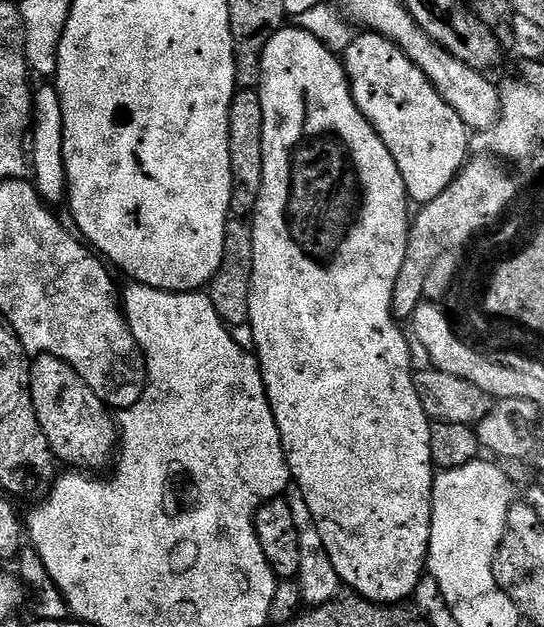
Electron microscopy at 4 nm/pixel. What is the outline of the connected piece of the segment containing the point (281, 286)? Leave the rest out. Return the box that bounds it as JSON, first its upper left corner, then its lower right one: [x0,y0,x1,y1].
[249,26,437,606]

